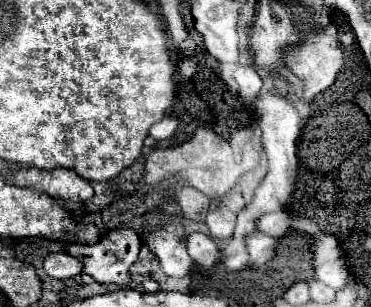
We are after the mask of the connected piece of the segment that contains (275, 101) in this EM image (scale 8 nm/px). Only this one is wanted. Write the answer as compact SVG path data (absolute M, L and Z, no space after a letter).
M264 96L258 98L258 116L260 116L260 128L262 128L262 142L264 142L264 152L268 156L268 174L256 188L256 194L252 202L238 214L236 220L236 230L234 230L234 240L228 242L228 246L222 250L222 262L228 270L242 270L248 264L248 252L244 238L252 232L256 232L256 220L262 214L268 212L278 212L284 210L284 206L290 202L294 184L298 178L298 156L296 156L296 140L300 136L300 130L304 126L302 118L298 116L296 108L290 106L286 98L280 96Z

